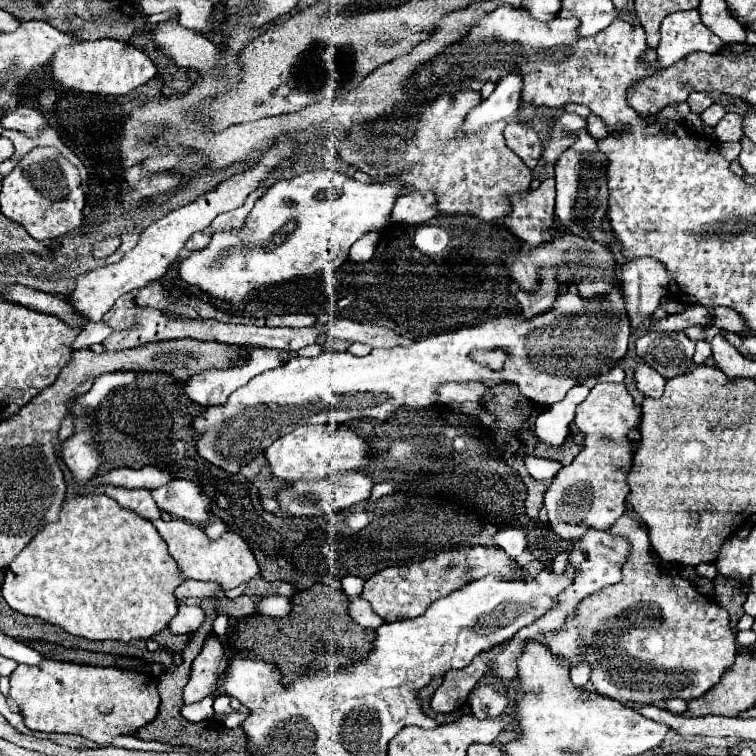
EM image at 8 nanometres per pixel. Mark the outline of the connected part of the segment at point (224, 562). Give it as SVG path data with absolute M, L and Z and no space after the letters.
M160 518L152 520L152 524L156 526L162 540L168 544L170 556L176 560L176 564L180 566L180 570L186 578L216 582L224 590L230 590L230 588L236 588L242 582L252 580L258 574L258 562L256 562L254 554L250 552L248 544L234 532L224 532L220 540L212 542L200 526L190 524L186 520L164 522Z

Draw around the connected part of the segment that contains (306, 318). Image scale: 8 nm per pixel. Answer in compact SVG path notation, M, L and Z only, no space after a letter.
M280 314L280 316L268 316L268 326L290 326L290 328L302 328L302 326L314 326L316 316L310 314Z

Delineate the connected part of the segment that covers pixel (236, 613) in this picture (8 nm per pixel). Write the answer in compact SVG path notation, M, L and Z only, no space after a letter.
M240 596L236 600L228 600L222 598L218 600L218 614L228 614L232 618L242 618L242 616L250 616L256 614L256 606L258 606L258 596Z

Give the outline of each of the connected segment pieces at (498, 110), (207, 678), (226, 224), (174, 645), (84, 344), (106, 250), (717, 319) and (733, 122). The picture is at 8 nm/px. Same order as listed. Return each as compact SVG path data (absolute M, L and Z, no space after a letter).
M506 74L498 84L496 90L476 106L462 124L462 132L478 132L486 124L494 124L498 120L514 120L520 108L520 94L522 94L522 76L520 74Z
M212 636L204 642L204 648L194 658L190 668L190 682L184 688L184 702L200 702L202 698L210 696L212 686L218 682L218 668L222 662L224 650L222 644Z
M256 189L250 194L250 196L248 196L248 198L246 198L246 202L244 202L240 208L220 214L220 216L212 222L212 226L210 226L210 228L212 228L212 232L226 230L226 228L242 228L242 226L244 226L246 216L248 216L248 212L250 212L250 208L254 206L254 202L256 202L263 193L263 190Z
M164 628L162 632L158 632L158 634L154 634L154 636L152 636L152 640L154 640L154 642L158 642L160 646L164 646L164 648L172 650L172 652L174 652L174 654L178 654L178 656L182 656L182 650L188 646L190 638L192 638L192 636L188 636L188 634L182 634L182 636L172 634L168 628Z
M88 322L86 328L78 334L78 338L72 342L72 350L86 350L94 344L100 344L104 338L112 334L112 328L104 322Z
M108 238L108 240L100 242L100 244L96 244L96 248L92 250L92 254L94 254L94 258L106 258L106 256L114 254L120 244L122 244L120 238Z
M710 308L710 312L714 314L712 326L720 328L720 330L728 330L728 332L736 332L736 334L746 334L748 324L744 322L744 318L740 318L740 314L736 314L730 308Z
M728 112L718 126L714 128L714 134L720 142L740 142L744 138L744 130L742 130L742 116Z

